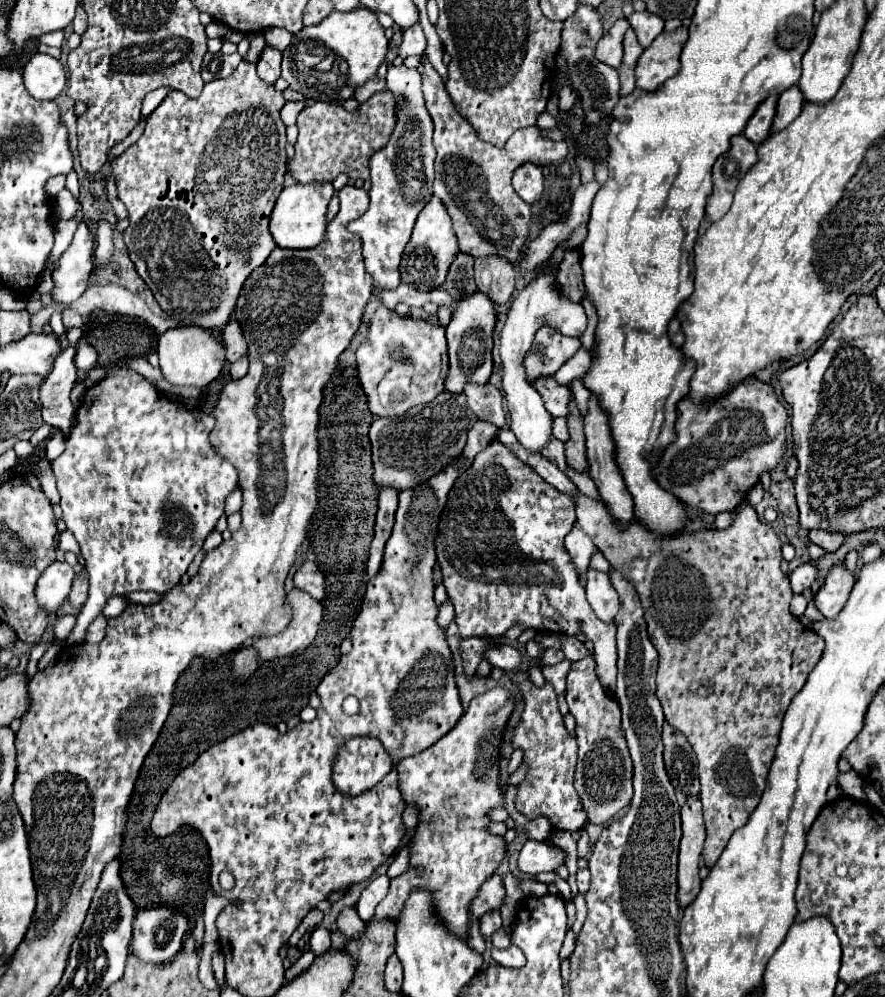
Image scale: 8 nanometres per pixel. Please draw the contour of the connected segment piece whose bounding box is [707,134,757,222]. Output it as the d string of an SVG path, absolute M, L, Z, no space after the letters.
M743 134L733 138L729 152L721 154L713 166L713 194L707 202L707 220L717 222L731 206L733 192L747 170L757 162L757 146Z

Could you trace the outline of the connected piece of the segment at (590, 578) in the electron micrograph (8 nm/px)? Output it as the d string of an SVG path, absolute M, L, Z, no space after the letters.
M597 570L587 572L587 600L595 612L595 616L603 622L613 622L617 610L619 610L619 598L613 590L609 576Z

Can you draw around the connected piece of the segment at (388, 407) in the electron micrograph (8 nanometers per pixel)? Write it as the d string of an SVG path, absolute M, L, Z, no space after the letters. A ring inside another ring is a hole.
M379 306L369 316L369 334L355 352L357 382L367 396L369 412L377 418L397 418L417 404L431 402L443 392L447 360L445 328L437 322L399 316Z

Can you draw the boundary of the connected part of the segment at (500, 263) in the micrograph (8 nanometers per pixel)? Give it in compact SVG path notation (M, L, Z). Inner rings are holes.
M479 258L475 260L475 282L497 306L505 304L515 286L515 266L505 258Z

